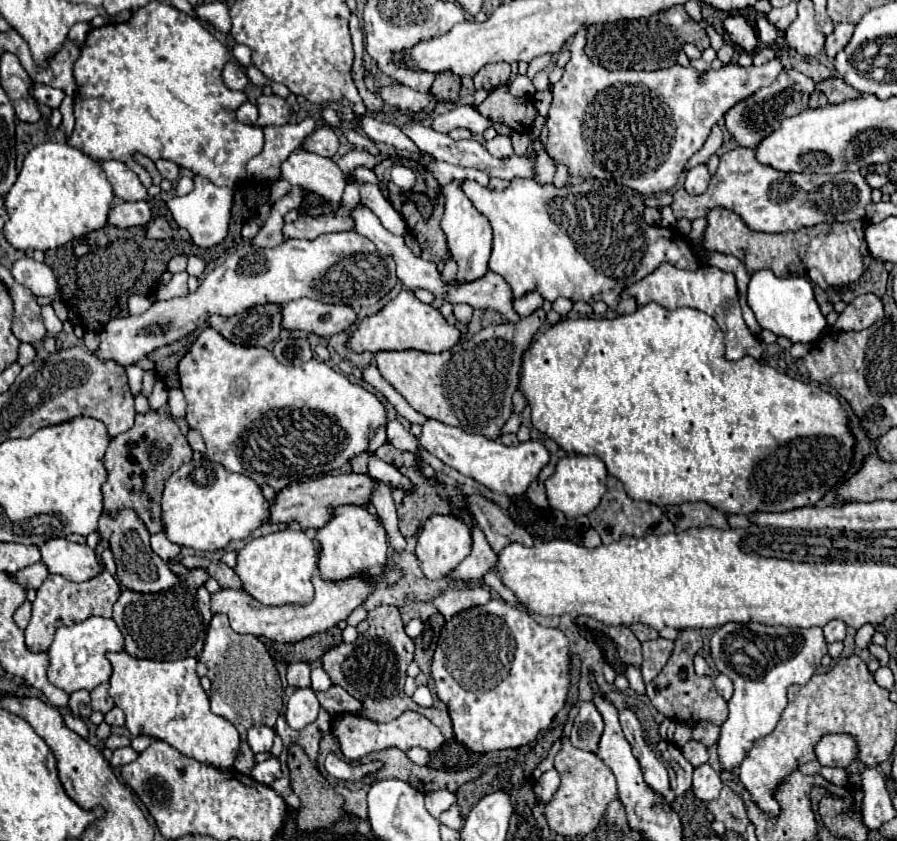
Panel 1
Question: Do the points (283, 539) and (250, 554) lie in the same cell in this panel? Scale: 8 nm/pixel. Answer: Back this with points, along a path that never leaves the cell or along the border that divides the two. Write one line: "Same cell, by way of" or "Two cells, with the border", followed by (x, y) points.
Same cell, by way of (266, 553)

